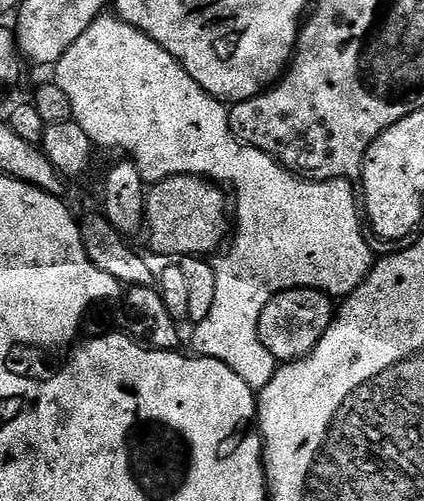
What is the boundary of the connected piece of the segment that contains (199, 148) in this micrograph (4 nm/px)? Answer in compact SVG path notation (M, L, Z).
M99 17L93 25L85 28L85 32L81 32L81 36L77 36L77 40L65 52L65 56L61 56L61 60L55 63L53 80L59 85L61 92L65 92L65 96L69 96L69 101L73 103L73 120L77 124L81 124L81 128L85 128L85 132L89 132L89 140L92 144L96 147L108 146L111 150L124 150L127 153L124 155L134 162L135 167L141 172L141 180L144 184L154 184L173 176L191 174L195 178L204 177L208 182L216 183L220 187L228 188L227 186L232 186L235 189L235 198L233 194L233 230L235 226L235 239L232 240L231 247L229 247L229 242L226 249L214 259L213 265L217 276L217 300L213 300L213 308L209 311L209 316L205 316L205 320L194 327L195 331L191 334L191 342L195 345L194 353L198 357L212 358L229 368L233 368L233 372L237 372L237 376L241 376L241 380L245 380L245 384L249 384L251 390L261 391L265 388L265 384L269 384L269 380L273 380L277 369L275 357L269 352L269 348L265 348L265 344L261 344L259 339L259 321L261 320L261 312L265 312L265 304L269 304L269 300L273 300L273 296L277 296L286 290L295 290L298 286L306 290L319 290L323 294L331 295L332 299L342 300L348 294L354 292L365 281L368 272L371 271L373 246L370 241L367 243L367 238L363 235L364 223L359 223L361 210L358 205L355 207L356 187L354 190L351 187L354 185L342 178L329 180L328 182L308 182L307 179L292 174L290 170L287 170L279 162L272 160L265 152L253 150L250 146L238 142L231 135L228 107L220 99L214 98L211 94L206 94L201 88L201 84L197 84L193 80L193 76L189 76L189 72L185 72L183 65L167 51L166 46L157 44L137 28L119 21L118 17L107 17Z

